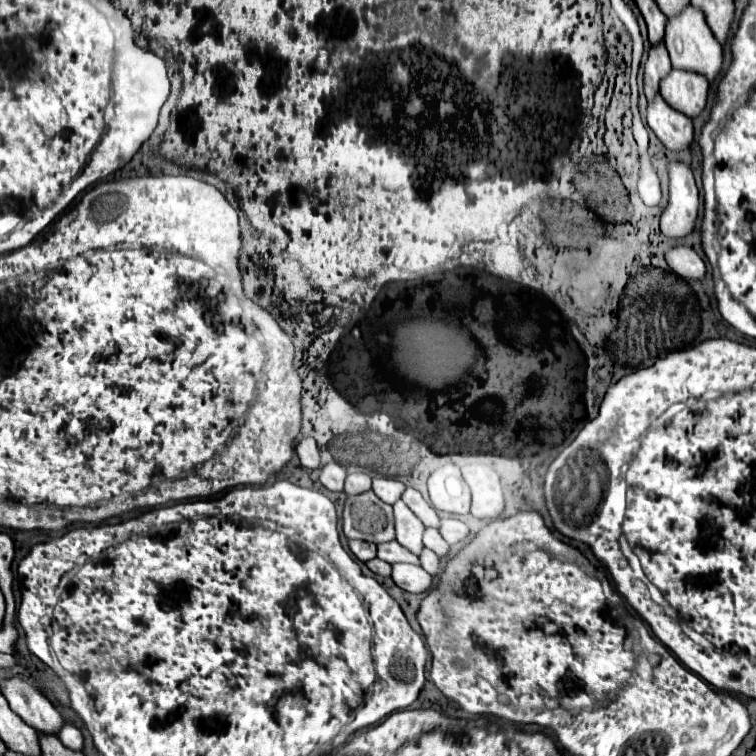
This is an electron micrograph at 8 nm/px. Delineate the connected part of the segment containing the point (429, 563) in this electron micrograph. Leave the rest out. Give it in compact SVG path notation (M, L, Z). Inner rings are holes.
M423 549L421 551L421 555L419 555L419 561L421 561L421 567L429 573L429 575L439 575L439 571L441 571L441 561L439 561L439 557L431 551L431 549Z

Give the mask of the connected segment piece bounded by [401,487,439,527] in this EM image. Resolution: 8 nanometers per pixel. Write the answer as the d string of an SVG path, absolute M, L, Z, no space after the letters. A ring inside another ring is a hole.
M407 487L405 491L403 491L403 497L401 497L405 503L407 503L407 507L423 521L423 525L425 527L439 527L439 515L437 515L437 511L423 499L423 495L417 491L417 489L413 489L413 487Z

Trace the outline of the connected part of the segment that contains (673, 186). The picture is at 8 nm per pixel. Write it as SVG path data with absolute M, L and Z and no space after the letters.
M677 159L667 165L669 205L661 215L661 231L671 239L683 239L691 233L699 209L699 191L691 167Z

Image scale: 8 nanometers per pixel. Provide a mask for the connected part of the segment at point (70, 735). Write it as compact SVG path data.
M63 723L63 727L59 729L59 739L69 749L81 751L81 747L83 747L83 735L81 735L81 731L75 725L71 725L71 723Z

